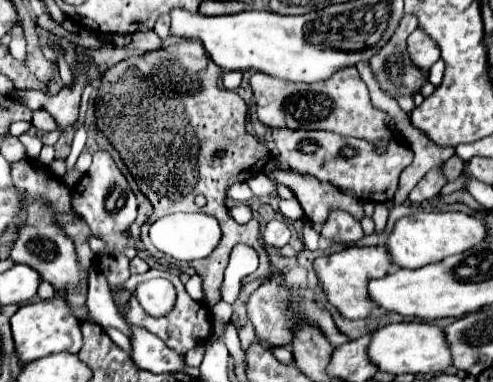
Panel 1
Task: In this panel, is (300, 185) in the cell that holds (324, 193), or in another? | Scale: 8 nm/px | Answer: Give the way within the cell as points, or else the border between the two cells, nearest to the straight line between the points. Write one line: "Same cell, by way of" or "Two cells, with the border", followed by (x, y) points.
Same cell, by way of (312, 185)

